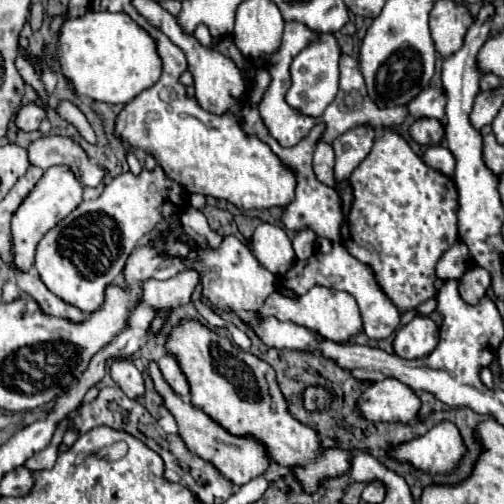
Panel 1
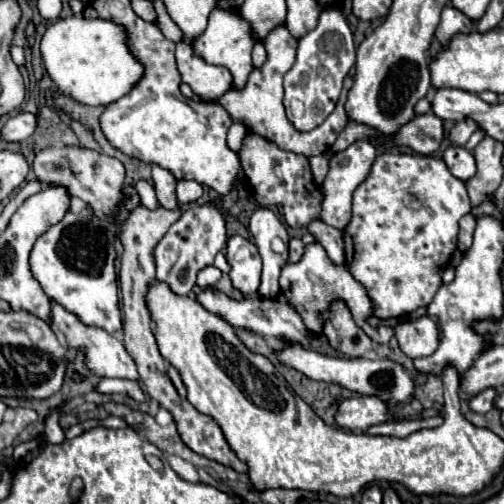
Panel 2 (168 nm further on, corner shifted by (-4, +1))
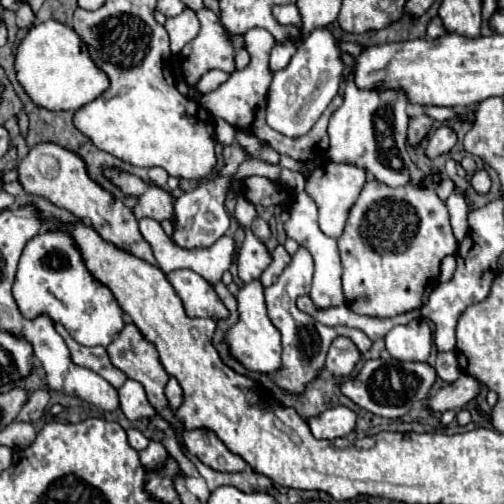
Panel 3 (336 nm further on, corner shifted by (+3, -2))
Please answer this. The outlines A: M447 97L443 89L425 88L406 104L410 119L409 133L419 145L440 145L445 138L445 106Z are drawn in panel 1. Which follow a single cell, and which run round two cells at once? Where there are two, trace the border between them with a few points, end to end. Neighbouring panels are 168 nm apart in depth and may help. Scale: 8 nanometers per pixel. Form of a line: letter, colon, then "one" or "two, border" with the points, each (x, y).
A: two, border (411, 121), (419, 117), (432, 117), (443, 121)

